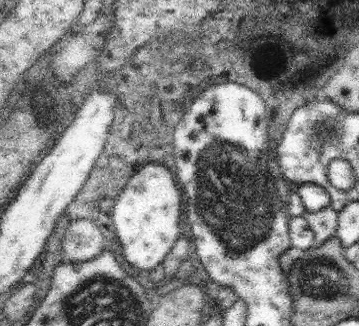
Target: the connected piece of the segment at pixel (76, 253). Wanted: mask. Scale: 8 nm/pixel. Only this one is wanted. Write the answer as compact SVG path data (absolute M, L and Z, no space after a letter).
M74 221L62 236L62 252L70 261L90 261L107 246L94 221Z

